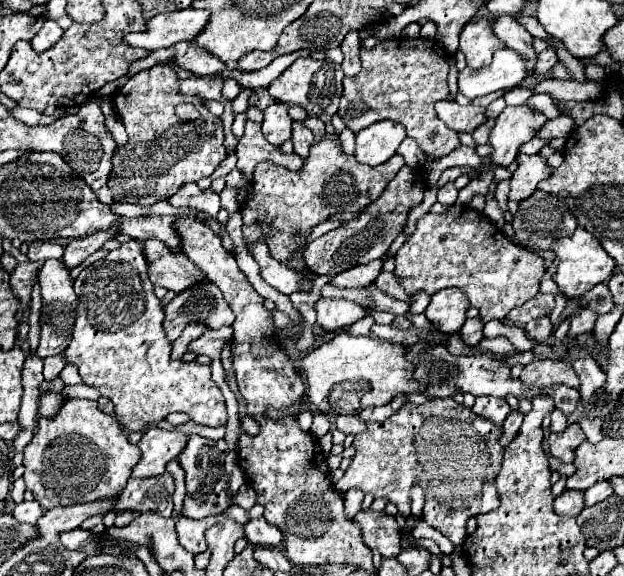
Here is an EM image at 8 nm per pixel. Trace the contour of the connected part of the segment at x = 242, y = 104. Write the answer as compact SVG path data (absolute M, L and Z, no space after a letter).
M243 89L235 99L233 99L233 103L231 103L231 107L233 107L233 115L239 115L239 113L245 113L247 109L249 109L249 95L251 95L253 91L251 89Z

